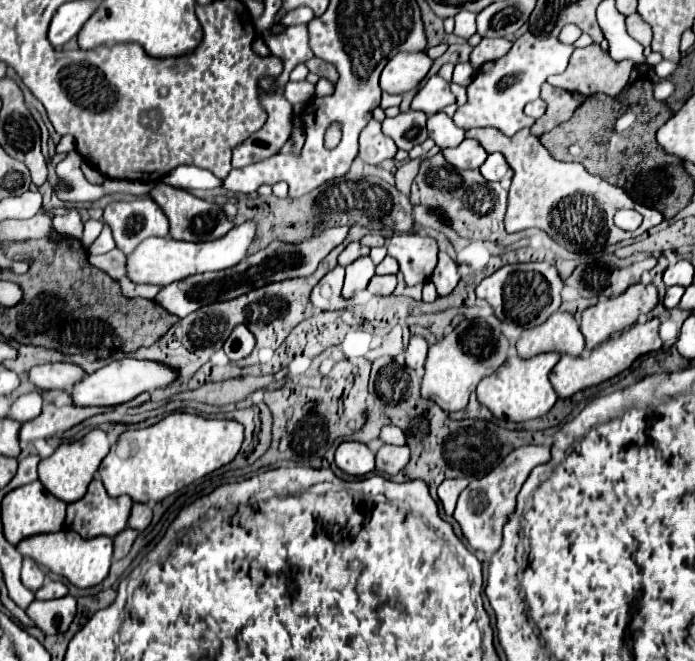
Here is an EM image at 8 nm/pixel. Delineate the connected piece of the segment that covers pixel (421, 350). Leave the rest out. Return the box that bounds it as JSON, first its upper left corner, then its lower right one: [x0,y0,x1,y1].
[406,336,428,370]

